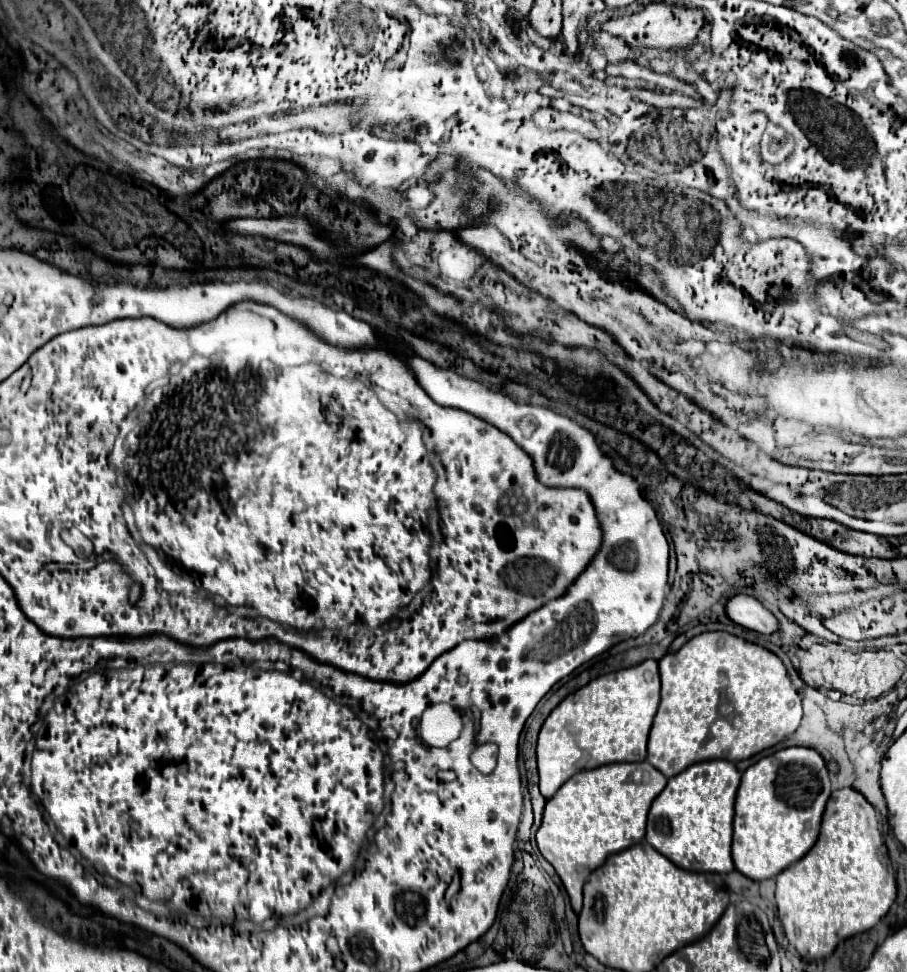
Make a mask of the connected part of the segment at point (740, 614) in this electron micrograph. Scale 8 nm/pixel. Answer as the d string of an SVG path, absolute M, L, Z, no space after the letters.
M737 595L729 599L727 615L737 625L743 625L751 631L759 631L765 635L777 631L777 619L757 599L747 597L747 595Z

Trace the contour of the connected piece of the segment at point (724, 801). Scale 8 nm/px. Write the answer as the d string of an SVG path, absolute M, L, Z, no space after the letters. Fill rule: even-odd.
M725 759L701 761L669 779L649 809L647 843L671 859L677 867L697 873L731 873L733 807L741 773Z

